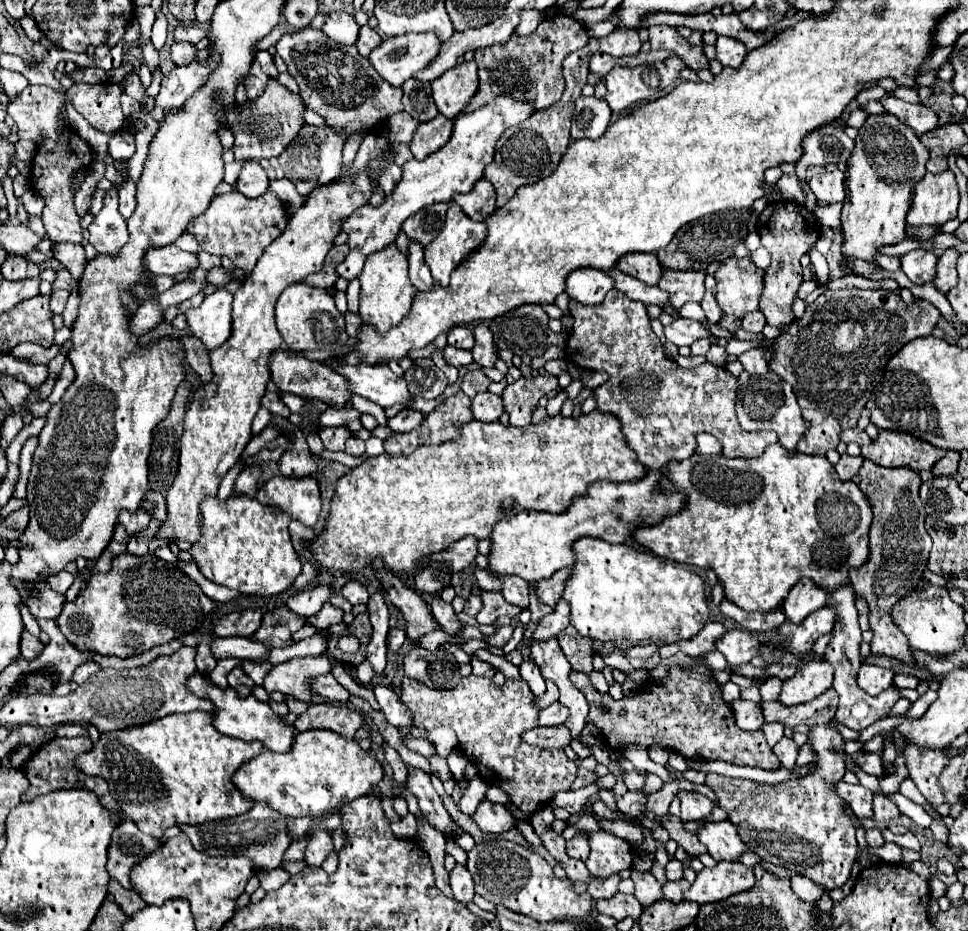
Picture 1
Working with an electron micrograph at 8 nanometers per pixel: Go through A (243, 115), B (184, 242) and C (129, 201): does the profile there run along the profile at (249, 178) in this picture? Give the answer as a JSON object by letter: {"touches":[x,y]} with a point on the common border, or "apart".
{"A":{"touches":[252,160]},"B":"apart","C":"apart"}

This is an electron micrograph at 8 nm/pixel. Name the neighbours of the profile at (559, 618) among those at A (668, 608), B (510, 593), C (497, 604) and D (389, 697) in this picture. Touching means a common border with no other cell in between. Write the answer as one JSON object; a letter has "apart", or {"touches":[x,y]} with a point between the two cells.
{"A":{"touches":[569,609]},"B":"apart","C":"apart","D":"apart"}

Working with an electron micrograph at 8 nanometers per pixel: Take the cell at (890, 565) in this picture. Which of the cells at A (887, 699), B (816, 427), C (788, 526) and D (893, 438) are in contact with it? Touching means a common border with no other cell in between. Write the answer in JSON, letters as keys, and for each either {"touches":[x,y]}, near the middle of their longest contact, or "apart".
{"A":{"touches":[853,589]},"B":"apart","C":{"touches":[867,533]},"D":{"touches":[890,467]}}

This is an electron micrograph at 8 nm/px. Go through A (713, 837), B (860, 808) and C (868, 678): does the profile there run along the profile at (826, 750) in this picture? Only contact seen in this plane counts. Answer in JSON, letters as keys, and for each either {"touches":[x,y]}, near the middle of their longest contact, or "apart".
{"A":{"touches":[738,833]},"B":{"touches":[839,794]},"C":"apart"}

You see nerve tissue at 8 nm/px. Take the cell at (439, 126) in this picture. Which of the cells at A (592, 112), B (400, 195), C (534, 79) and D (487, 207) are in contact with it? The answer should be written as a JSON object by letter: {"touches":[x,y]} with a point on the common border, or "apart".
{"A":"apart","B":{"touches":[440,147]},"C":"apart","D":"apart"}

